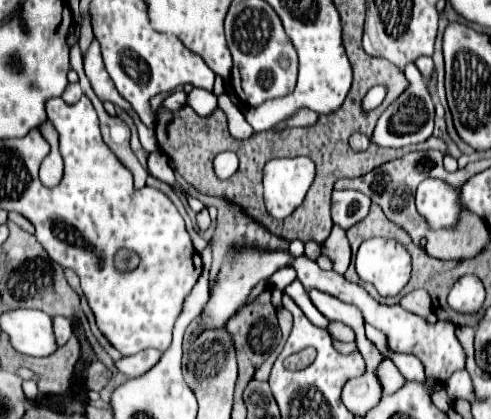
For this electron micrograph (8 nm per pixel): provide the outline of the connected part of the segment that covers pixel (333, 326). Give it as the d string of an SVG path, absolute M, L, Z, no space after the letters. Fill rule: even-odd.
M330 323L330 335L338 341L354 341L354 335L350 331L352 329L346 327L344 323Z

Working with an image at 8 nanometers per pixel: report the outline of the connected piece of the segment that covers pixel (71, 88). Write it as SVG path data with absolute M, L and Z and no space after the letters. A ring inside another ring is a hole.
M72 83L72 85L68 85L66 89L64 89L64 93L62 93L62 99L66 101L66 103L76 103L78 99L82 97L82 89L80 89L80 85L78 83Z

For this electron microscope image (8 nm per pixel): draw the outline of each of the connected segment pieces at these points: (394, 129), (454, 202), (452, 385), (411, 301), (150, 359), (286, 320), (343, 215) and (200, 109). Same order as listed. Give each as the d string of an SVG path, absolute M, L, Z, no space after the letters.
M408 63L408 67L404 67L404 73L410 81L410 87L380 115L378 125L374 129L374 135L372 135L372 139L380 147L416 145L416 143L426 141L434 129L434 103L432 103L432 97L426 89L426 83L424 83L418 67L414 63Z
M426 179L418 185L416 209L434 229L452 225L458 217L458 193L440 179Z
M454 371L454 375L448 379L446 383L446 391L448 391L448 397L450 399L466 399L466 401L472 401L474 393L472 393L472 381L470 381L470 375L466 371Z
M418 289L418 291L414 291L414 293L406 294L402 297L400 305L402 305L406 311L416 313L416 315L420 315L420 317L426 317L426 315L432 311L430 297L428 297L428 293L422 291L422 289Z
M144 349L132 357L122 357L116 361L116 369L120 373L124 373L126 377L138 377L142 373L146 373L158 359L160 359L160 351L156 349Z
M278 307L278 323L280 323L282 339L286 341L286 337L290 335L290 329L292 329L292 315L284 307Z
M332 191L332 221L348 229L362 221L370 211L370 199L360 191Z
M192 89L186 97L186 105L192 107L198 115L212 115L212 111L218 107L216 95L206 89Z

